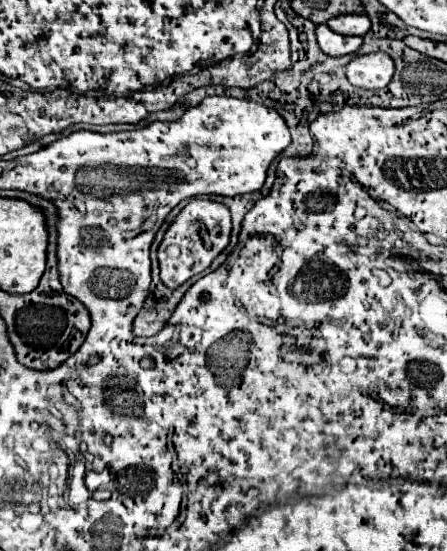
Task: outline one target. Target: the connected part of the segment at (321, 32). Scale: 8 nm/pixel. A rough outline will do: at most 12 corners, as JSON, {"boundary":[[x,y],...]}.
{"boundary":[[327,24],[315,28],[317,44],[327,56],[359,50],[361,36],[339,36]]}

